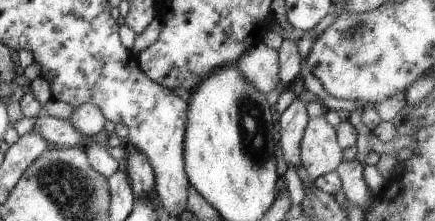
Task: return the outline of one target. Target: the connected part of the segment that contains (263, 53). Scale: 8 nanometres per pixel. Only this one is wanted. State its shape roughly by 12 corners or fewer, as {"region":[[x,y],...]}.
{"region":[[265,43],[236,62],[263,94],[279,84],[279,55]]}

